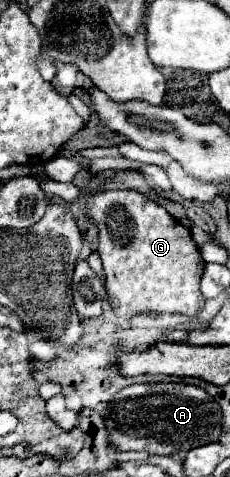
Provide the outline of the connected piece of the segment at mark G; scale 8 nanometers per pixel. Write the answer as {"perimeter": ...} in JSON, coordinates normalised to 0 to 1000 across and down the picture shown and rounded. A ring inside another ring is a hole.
{"perimeter":[[[174,377],[183,398],[217,407],[252,407],[287,423],[339,419],[348,407],[365,411],[365,449],[383,465],[426,474],[426,532],[461,570],[470,621],[478,637],[513,662],[583,662],[626,650],[670,650],[687,658],[713,654],[783,654],[809,662],[852,662],[887,642],[887,621],[870,612],[870,583],[887,570],[887,545],[861,528],[852,507],[817,478],[800,478],[765,457],[748,457],[696,428],[652,419],[635,407],[591,398],[478,398],[478,403],[383,403],[313,382],[235,382],[235,377]]]}

